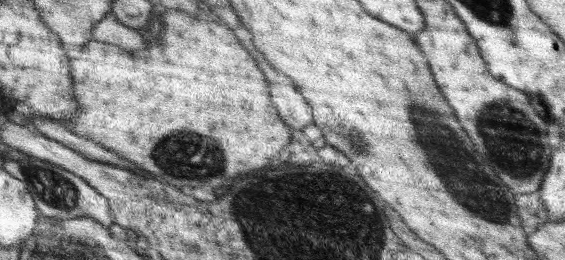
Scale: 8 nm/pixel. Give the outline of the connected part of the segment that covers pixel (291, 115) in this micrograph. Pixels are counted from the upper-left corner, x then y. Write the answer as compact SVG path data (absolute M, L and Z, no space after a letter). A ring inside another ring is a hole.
M252 54L262 72L266 74L270 82L270 96L274 102L274 108L278 110L278 116L284 118L284 124L292 126L294 130L304 130L306 126L312 124L312 114L304 98L296 92L294 82L288 76L282 76L280 72L274 72L262 54Z

